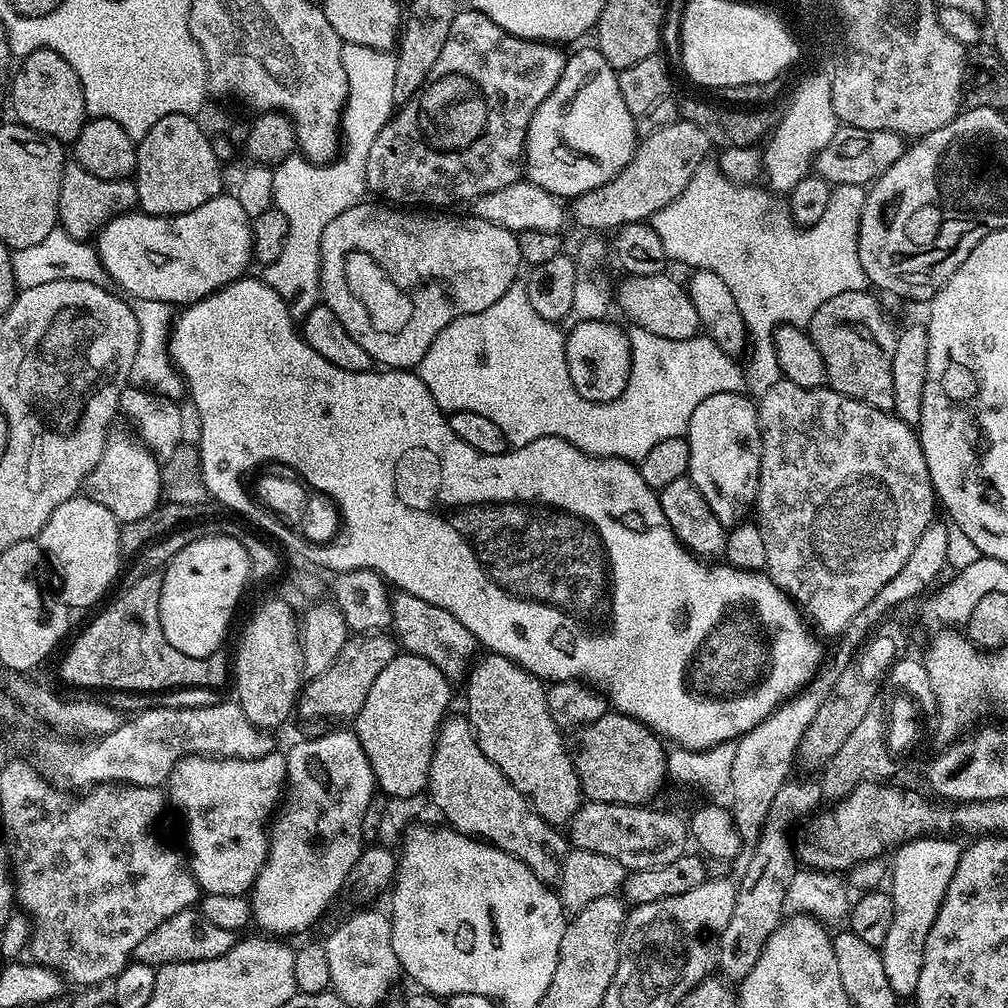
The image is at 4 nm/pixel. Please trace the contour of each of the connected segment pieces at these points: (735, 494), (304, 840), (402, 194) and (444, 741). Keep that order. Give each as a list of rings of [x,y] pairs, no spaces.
[[[744,392],[710,394],[694,410],[686,433],[690,446],[687,477],[698,486],[698,494],[706,498],[706,506],[726,530],[749,519],[758,494],[762,442],[756,404],[747,398]]]
[[[355,731],[348,732],[328,732],[325,736],[316,736],[313,740],[300,740],[292,749],[287,749],[288,757],[288,779],[286,781],[286,791],[282,796],[282,803],[278,808],[278,815],[271,821],[270,835],[268,837],[268,857],[264,859],[262,870],[258,874],[258,878],[252,884],[250,899],[252,902],[252,919],[255,927],[265,928],[265,933],[275,934],[280,938],[288,938],[291,932],[304,932],[328,907],[332,904],[332,899],[341,891],[345,891],[348,875],[350,870],[354,870],[354,862],[362,859],[360,847],[362,841],[360,839],[360,831],[362,830],[362,822],[366,814],[366,806],[370,802],[370,798],[377,791],[377,782],[375,774],[372,773],[370,762],[367,760],[366,754],[363,752],[362,746]]]
[[[460,10],[454,18],[452,27],[450,27],[450,34],[442,48],[442,54],[439,55],[434,68],[430,70],[424,85],[408,102],[399,105],[398,111],[389,120],[388,124],[382,126],[378,138],[374,138],[374,146],[370,146],[370,158],[366,162],[364,183],[367,191],[376,195],[373,197],[384,202],[391,202],[396,206],[460,204],[463,200],[474,202],[480,196],[494,194],[494,190],[502,190],[502,186],[510,186],[514,182],[518,182],[526,172],[524,147],[526,146],[526,134],[530,126],[530,118],[534,118],[534,110],[538,110],[538,106],[542,106],[542,102],[546,102],[550,90],[554,90],[554,86],[558,86],[558,78],[562,78],[565,59],[565,49],[555,43],[518,38],[514,34],[502,30],[502,26],[498,26],[498,22],[490,22],[490,18],[486,18],[486,14],[471,10]]]
[[[449,715],[444,720],[436,738],[436,746],[433,750],[432,761],[429,766],[429,778],[426,787],[427,795],[432,795],[432,800],[436,803],[436,808],[445,816],[447,823],[455,828],[457,832],[462,832],[467,836],[475,836],[478,840],[484,840],[492,844],[498,850],[518,858],[539,880],[552,886],[560,879],[560,872],[564,868],[564,858],[570,851],[569,841],[563,831],[557,830],[547,820],[543,820],[536,811],[532,809],[528,799],[498,770],[476,741],[476,734],[468,725],[467,715]]]

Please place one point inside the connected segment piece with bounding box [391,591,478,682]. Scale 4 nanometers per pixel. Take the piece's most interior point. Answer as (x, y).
(422, 629)

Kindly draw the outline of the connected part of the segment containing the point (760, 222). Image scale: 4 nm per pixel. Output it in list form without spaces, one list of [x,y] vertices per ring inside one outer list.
[[[705,162],[700,165],[694,178],[690,178],[686,190],[682,190],[682,194],[674,198],[670,206],[662,206],[662,210],[658,210],[658,214],[654,214],[650,221],[658,238],[662,238],[669,261],[676,263],[677,260],[685,264],[688,270],[701,268],[718,274],[718,278],[726,282],[730,294],[734,294],[734,306],[738,306],[742,314],[746,336],[750,341],[748,364],[745,363],[743,369],[747,391],[752,394],[770,390],[770,386],[782,379],[772,341],[772,333],[777,328],[783,324],[807,326],[810,318],[814,318],[814,310],[818,310],[822,302],[830,302],[834,294],[863,292],[869,287],[862,262],[858,262],[858,226],[866,195],[863,187],[833,187],[828,215],[818,218],[818,222],[814,222],[807,230],[791,222],[775,224],[772,221],[773,197],[761,188],[734,184],[720,173],[715,163]]]

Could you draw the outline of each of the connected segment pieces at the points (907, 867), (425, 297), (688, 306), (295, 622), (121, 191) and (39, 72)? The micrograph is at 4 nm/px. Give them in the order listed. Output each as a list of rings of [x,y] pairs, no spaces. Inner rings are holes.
[[[922,836],[919,840],[910,840],[895,849],[891,857],[890,880],[892,888],[890,895],[894,902],[894,918],[890,921],[890,931],[886,934],[886,942],[880,947],[882,966],[886,969],[886,978],[890,978],[890,986],[897,997],[911,997],[916,990],[918,974],[922,970],[922,954],[926,946],[926,936],[930,934],[930,926],[934,926],[934,918],[938,918],[938,910],[942,906],[942,898],[946,894],[946,886],[952,877],[952,868],[944,868],[944,844],[940,836]]]
[[[361,202],[350,206],[350,210],[342,210],[342,214],[338,214],[338,218],[334,218],[334,222],[330,222],[330,226],[326,226],[326,230],[322,230],[320,295],[322,303],[330,310],[334,310],[338,322],[342,322],[342,326],[346,326],[346,330],[350,330],[354,342],[358,342],[358,346],[366,349],[366,354],[370,354],[373,362],[388,370],[412,370],[422,362],[426,350],[430,350],[430,342],[434,342],[434,338],[438,338],[438,334],[442,330],[446,330],[446,326],[450,326],[452,320],[462,318],[463,315],[478,314],[482,310],[486,310],[486,306],[494,306],[494,302],[498,302],[498,298],[502,298],[502,294],[506,294],[506,290],[510,290],[510,286],[517,283],[519,276],[516,275],[519,274],[520,268],[522,269],[520,251],[518,250],[520,238],[517,233],[506,230],[502,226],[494,226],[494,222],[480,220],[471,214],[465,214],[465,216],[423,216],[420,213],[423,211],[420,210],[401,210],[399,207],[389,206],[384,202],[372,203],[376,204]]]
[[[668,274],[658,276],[625,275],[620,289],[614,292],[614,300],[629,316],[631,323],[650,330],[650,334],[658,334],[658,338],[671,340],[689,340],[701,331],[698,310],[694,310],[694,302],[690,302],[690,294],[683,283],[671,280]]]
[[[268,600],[248,620],[234,652],[235,699],[254,726],[277,730],[294,712],[302,691],[304,659],[300,645],[298,612],[284,600]]]
[[[65,163],[58,198],[58,210],[60,211],[58,224],[66,234],[70,234],[74,239],[87,241],[89,238],[95,237],[98,229],[106,221],[113,220],[124,212],[131,212],[136,207],[136,186],[131,179],[98,178],[80,164]]]
[[[34,50],[19,61],[20,69],[12,80],[12,112],[17,121],[61,144],[71,145],[78,138],[84,121],[88,116],[82,82],[78,82],[78,74],[74,74],[74,66],[62,58],[62,54],[54,54],[54,50]]]

